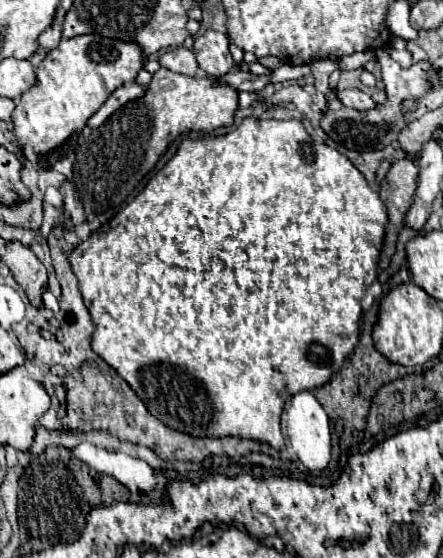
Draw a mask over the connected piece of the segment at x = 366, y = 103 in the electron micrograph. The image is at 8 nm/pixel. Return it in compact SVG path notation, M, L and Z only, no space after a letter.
M337 90L335 96L349 108L355 108L355 110L369 110L369 108L375 108L377 102L373 102L373 98L361 90Z

